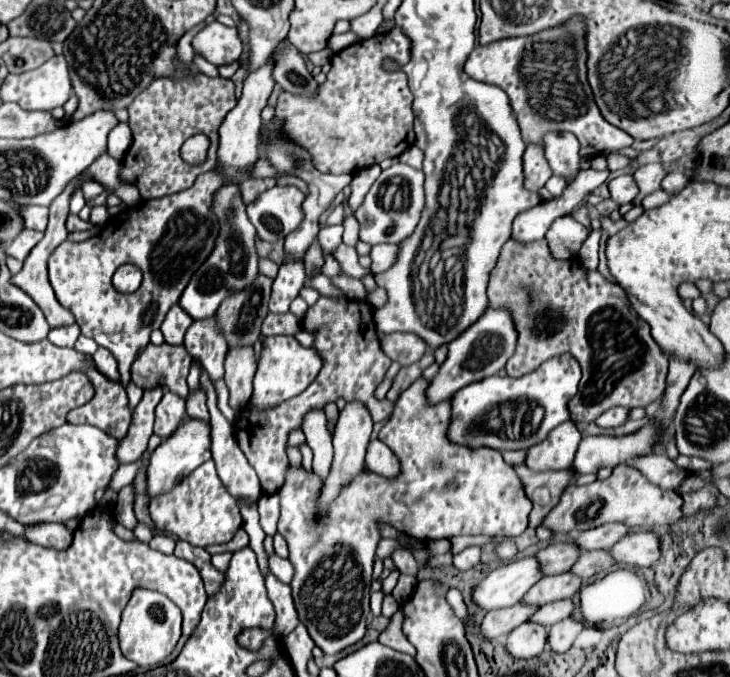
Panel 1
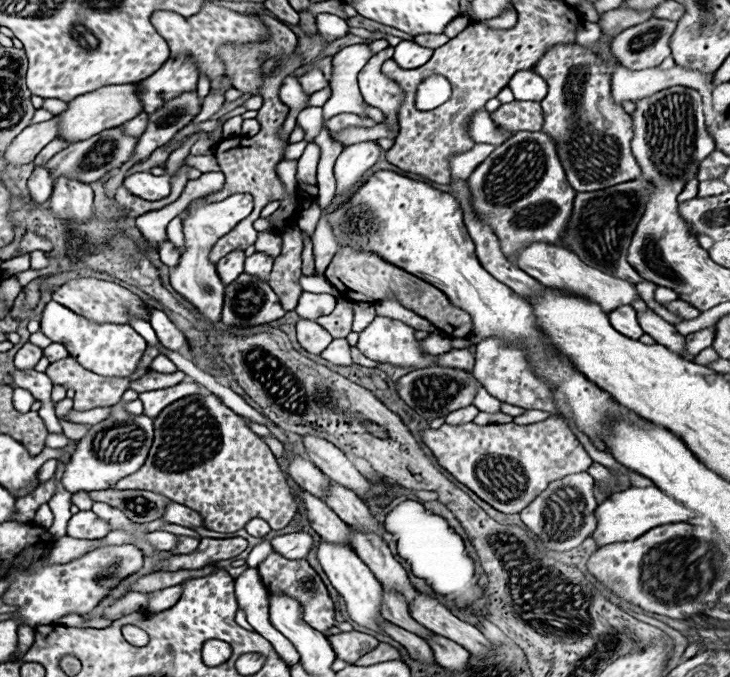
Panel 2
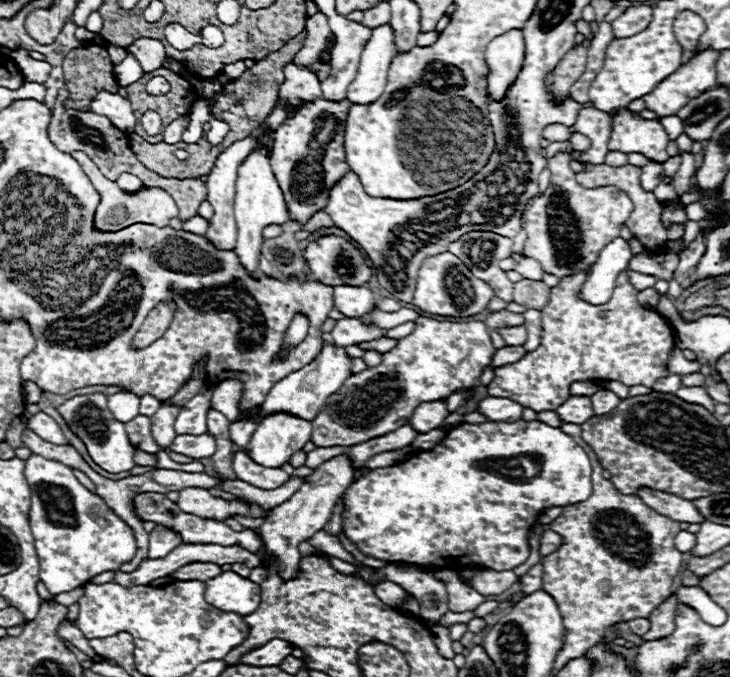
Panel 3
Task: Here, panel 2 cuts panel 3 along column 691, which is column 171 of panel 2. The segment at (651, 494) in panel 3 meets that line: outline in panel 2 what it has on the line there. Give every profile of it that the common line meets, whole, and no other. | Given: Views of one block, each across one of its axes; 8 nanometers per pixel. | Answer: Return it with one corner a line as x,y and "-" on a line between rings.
170,502
170,504
164,508
164,516
162,516
162,518
164,518
166,522
170,522
170,524
178,524
178,526
186,526
186,528
202,526
200,514
196,514
192,508
182,506
182,504
176,504
176,502

